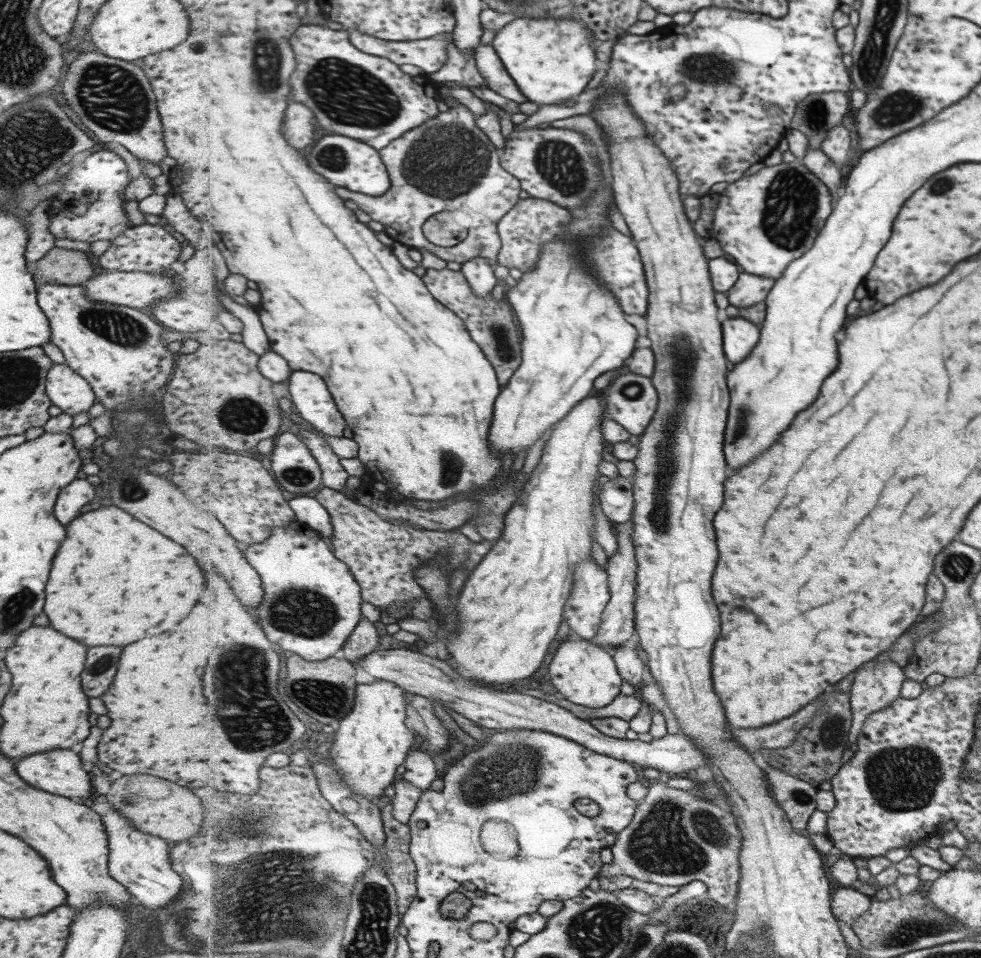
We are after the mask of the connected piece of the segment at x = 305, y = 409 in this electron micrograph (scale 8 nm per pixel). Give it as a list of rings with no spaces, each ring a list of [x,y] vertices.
[[[293,371],[289,380],[291,401],[300,413],[301,417],[309,422],[312,427],[322,434],[339,437],[343,436],[343,430],[347,427],[344,414],[339,412],[336,400],[332,392],[329,391],[328,382],[320,375],[313,371]]]

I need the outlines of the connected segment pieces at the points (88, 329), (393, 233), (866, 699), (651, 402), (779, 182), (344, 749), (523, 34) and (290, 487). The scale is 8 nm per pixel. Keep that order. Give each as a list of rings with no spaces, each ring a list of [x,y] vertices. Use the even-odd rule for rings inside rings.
[[[53,283],[39,284],[36,288],[36,305],[45,315],[50,326],[50,342],[53,343],[63,355],[64,363],[73,372],[87,381],[97,401],[110,411],[121,404],[133,406],[148,406],[155,392],[161,388],[173,369],[173,362],[184,348],[173,346],[177,350],[167,352],[159,341],[159,335],[164,327],[151,317],[141,313],[138,309],[123,305],[107,304],[104,302],[90,301],[84,293],[83,285],[60,285]]]
[[[454,100],[457,107],[440,113],[380,150],[392,179],[392,189],[388,193],[373,197],[337,188],[337,194],[355,202],[372,220],[387,228],[385,233],[389,237],[409,248],[425,248],[445,262],[455,261],[462,266],[477,257],[489,259],[495,265],[502,249],[500,222],[520,201],[522,184],[504,169],[501,162],[503,150],[498,149],[478,125],[479,117]],[[457,196],[463,198],[465,208],[473,208],[475,214],[479,214],[479,238],[469,235],[452,247],[437,246],[423,234],[427,218],[445,210],[451,211],[451,204],[457,204],[457,200],[453,202],[447,198]]]
[[[880,659],[867,661],[855,673],[850,698],[852,703],[852,731],[850,738],[856,742],[861,736],[865,723],[872,712],[887,709],[900,697],[907,676],[893,662],[881,662]]]
[[[631,372],[624,373],[615,377],[600,393],[608,410],[608,419],[621,424],[631,435],[639,438],[645,435],[645,430],[652,425],[653,418],[657,413],[657,405],[660,402],[660,396],[651,377]]]
[[[802,161],[765,166],[755,176],[729,183],[715,210],[713,236],[742,270],[779,280],[794,260],[813,248],[834,203],[829,186]]]
[[[378,679],[373,683],[356,686],[356,703],[353,710],[344,717],[338,727],[335,727],[335,738],[329,750],[328,758],[335,761],[336,767],[344,774],[347,784],[359,794],[369,800],[377,800],[385,794],[387,786],[395,785],[400,778],[397,774],[399,766],[407,761],[407,754],[413,748],[415,736],[407,728],[407,702],[405,702],[404,688],[397,683]]]
[[[516,18],[497,31],[492,42],[507,72],[528,100],[539,105],[563,104],[585,92],[597,72],[598,40],[587,23],[576,18]]]
[[[293,432],[281,433],[268,457],[271,469],[285,490],[297,496],[311,494],[321,488],[320,464],[305,441]]]

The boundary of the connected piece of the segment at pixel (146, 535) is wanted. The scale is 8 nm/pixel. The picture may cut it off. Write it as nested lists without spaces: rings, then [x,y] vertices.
[[[107,506],[85,512],[65,526],[65,538],[57,548],[57,556],[51,560],[43,612],[55,630],[81,640],[85,646],[125,646],[171,630],[197,604],[201,590],[201,570],[181,546],[123,510]]]

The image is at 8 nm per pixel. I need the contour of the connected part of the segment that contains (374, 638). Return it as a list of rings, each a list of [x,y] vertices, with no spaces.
[[[363,619],[356,626],[350,639],[344,644],[345,658],[349,659],[353,664],[358,664],[364,656],[379,649],[380,635],[380,630],[375,628],[373,622]]]

